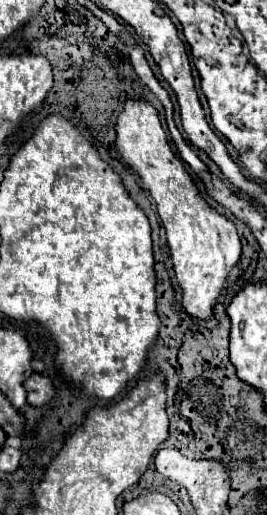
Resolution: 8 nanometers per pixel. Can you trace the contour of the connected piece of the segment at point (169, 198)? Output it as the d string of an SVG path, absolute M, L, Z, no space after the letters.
M126 101L116 123L116 135L116 151L120 159L142 179L142 189L156 203L160 221L166 229L178 285L182 287L184 309L192 317L206 321L214 319L214 307L222 297L230 271L238 265L242 255L242 243L234 223L212 211L198 195L198 189L192 183L184 163L174 155L152 105Z

